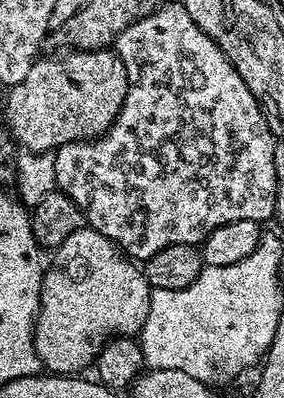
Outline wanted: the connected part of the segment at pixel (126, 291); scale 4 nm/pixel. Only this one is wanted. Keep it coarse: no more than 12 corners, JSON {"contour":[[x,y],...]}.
{"contour":[[98,230],[44,271],[33,347],[53,376],[140,335],[151,287]]}

